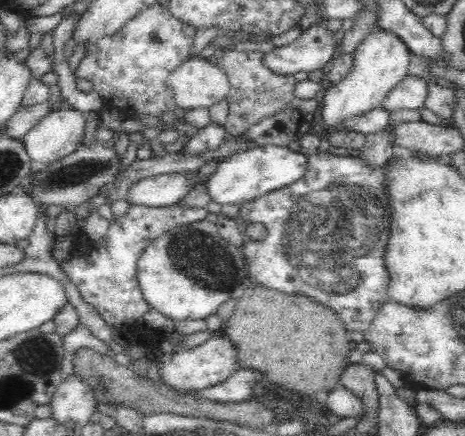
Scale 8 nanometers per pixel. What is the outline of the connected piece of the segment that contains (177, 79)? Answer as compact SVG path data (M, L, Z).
M190 57L174 69L166 86L178 107L184 110L208 109L227 98L229 78L208 59Z

